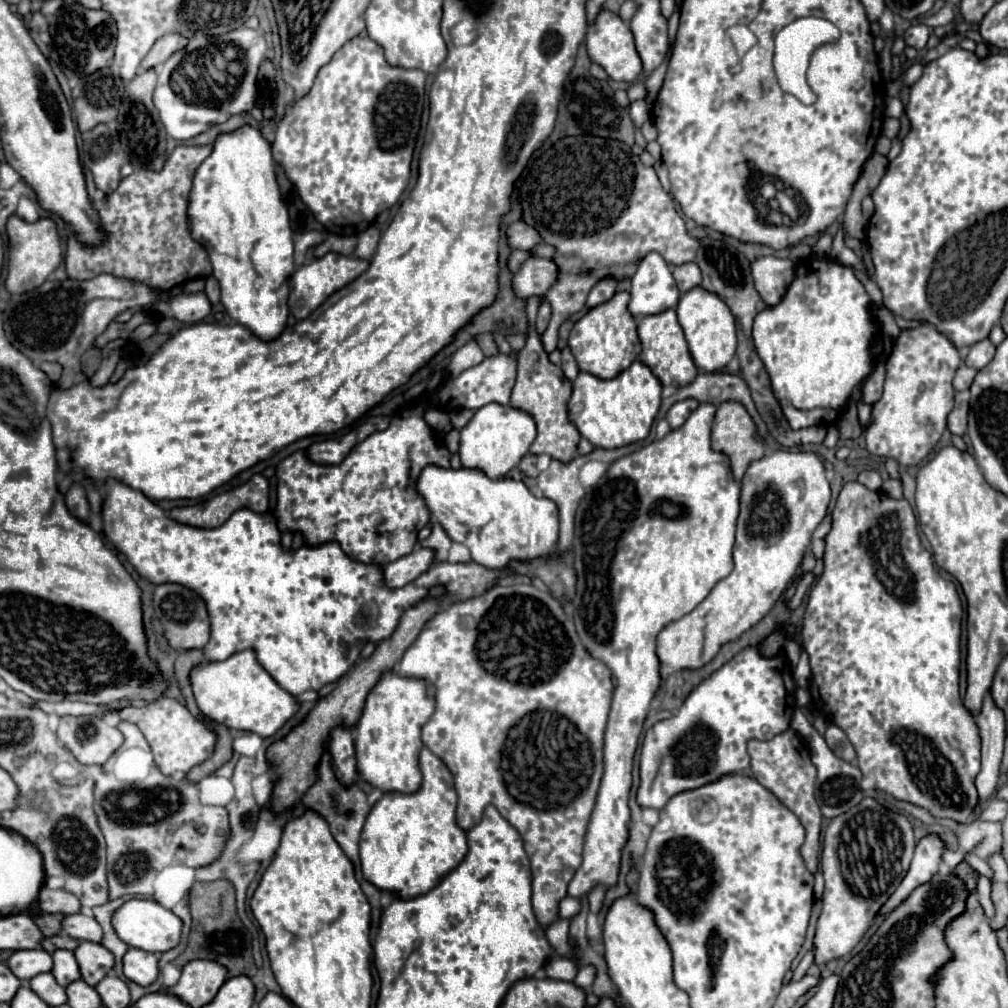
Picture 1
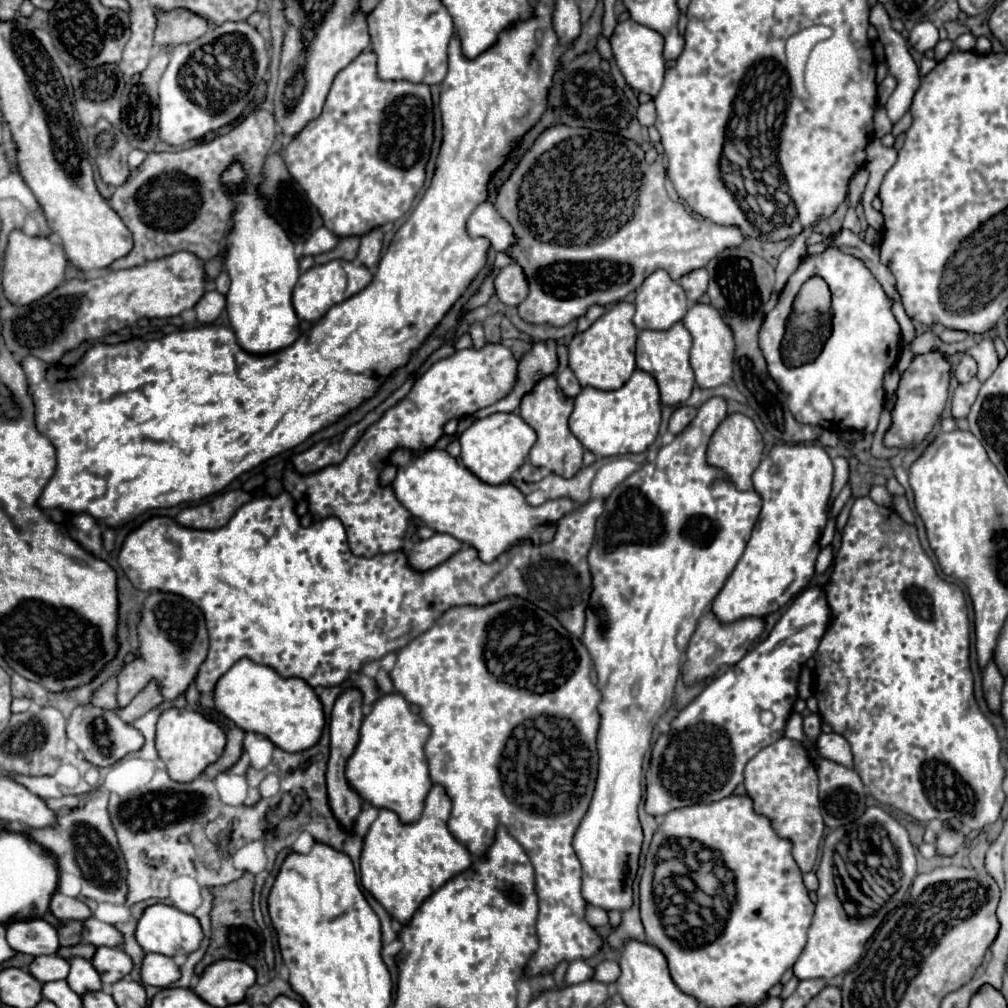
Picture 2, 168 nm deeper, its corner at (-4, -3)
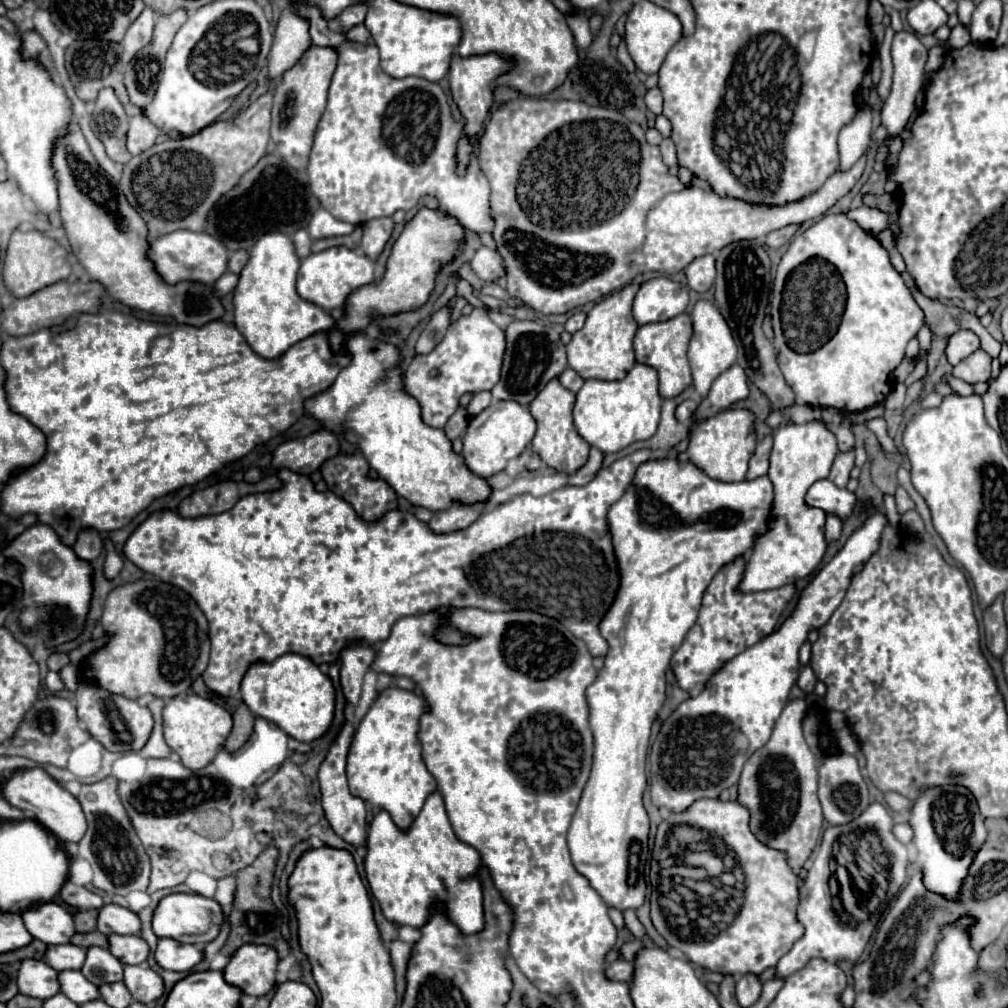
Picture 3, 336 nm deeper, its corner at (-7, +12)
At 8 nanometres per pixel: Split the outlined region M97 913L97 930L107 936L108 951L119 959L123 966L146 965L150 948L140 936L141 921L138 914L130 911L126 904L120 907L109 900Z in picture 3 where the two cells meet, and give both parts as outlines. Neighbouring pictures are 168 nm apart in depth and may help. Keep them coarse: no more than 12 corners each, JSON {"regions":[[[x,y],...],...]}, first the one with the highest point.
{"regions":[[[106,901],[97,930],[106,936],[141,932],[138,914]],[[136,935],[107,936],[123,966],[146,965],[150,948]]]}

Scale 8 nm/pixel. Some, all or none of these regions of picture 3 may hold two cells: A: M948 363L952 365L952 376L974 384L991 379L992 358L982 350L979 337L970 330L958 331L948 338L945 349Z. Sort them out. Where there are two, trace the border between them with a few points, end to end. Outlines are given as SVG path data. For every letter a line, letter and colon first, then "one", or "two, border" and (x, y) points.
A: two, border (980, 348), (966, 358), (953, 366)

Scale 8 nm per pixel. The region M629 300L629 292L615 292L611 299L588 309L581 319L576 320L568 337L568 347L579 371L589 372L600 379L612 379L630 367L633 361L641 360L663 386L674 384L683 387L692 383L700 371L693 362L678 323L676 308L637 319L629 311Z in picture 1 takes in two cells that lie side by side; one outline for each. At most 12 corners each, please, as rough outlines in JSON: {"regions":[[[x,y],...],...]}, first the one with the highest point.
{"regions":[[[629,292],[588,309],[568,347],[579,371],[612,379],[638,360]],[[676,308],[637,320],[638,360],[663,386],[700,371]]]}

